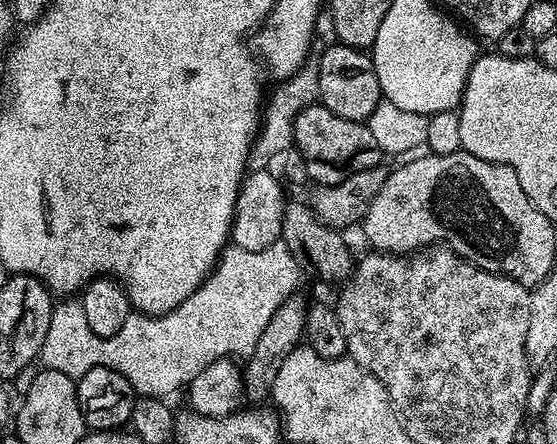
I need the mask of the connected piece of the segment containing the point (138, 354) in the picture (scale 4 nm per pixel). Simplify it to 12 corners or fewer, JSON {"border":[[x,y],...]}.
{"border":[[281,239],[227,244],[178,307],[96,335],[81,300],[50,317],[41,364],[124,375],[169,398],[245,359],[299,288]]}

